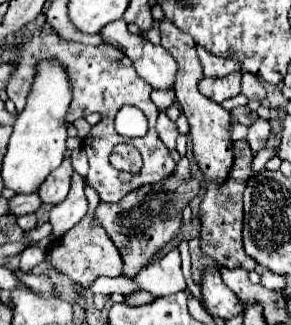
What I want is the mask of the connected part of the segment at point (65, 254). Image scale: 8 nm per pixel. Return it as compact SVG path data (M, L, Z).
M86 187L86 199L90 203L88 213L66 235L56 237L52 241L52 245L50 245L50 251L48 251L48 263L50 263L50 267L54 271L70 277L80 287L90 287L98 277L118 277L121 275L123 269L120 253L114 243L110 241L110 237L106 237L106 233L104 233L102 227L92 227L94 209L96 209L96 205L100 201L96 189Z

